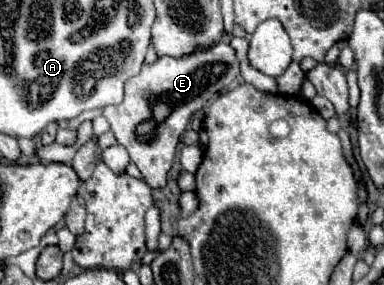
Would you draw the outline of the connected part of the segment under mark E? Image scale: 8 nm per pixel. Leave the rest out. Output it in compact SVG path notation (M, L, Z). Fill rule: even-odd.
M218 42L204 52L194 52L184 58L162 56L150 66L144 64L140 74L126 82L122 104L102 108L118 144L128 150L130 160L138 166L150 188L166 186L180 134L186 130L192 114L200 110L210 96L226 88L238 74L240 62L236 50L226 42Z

